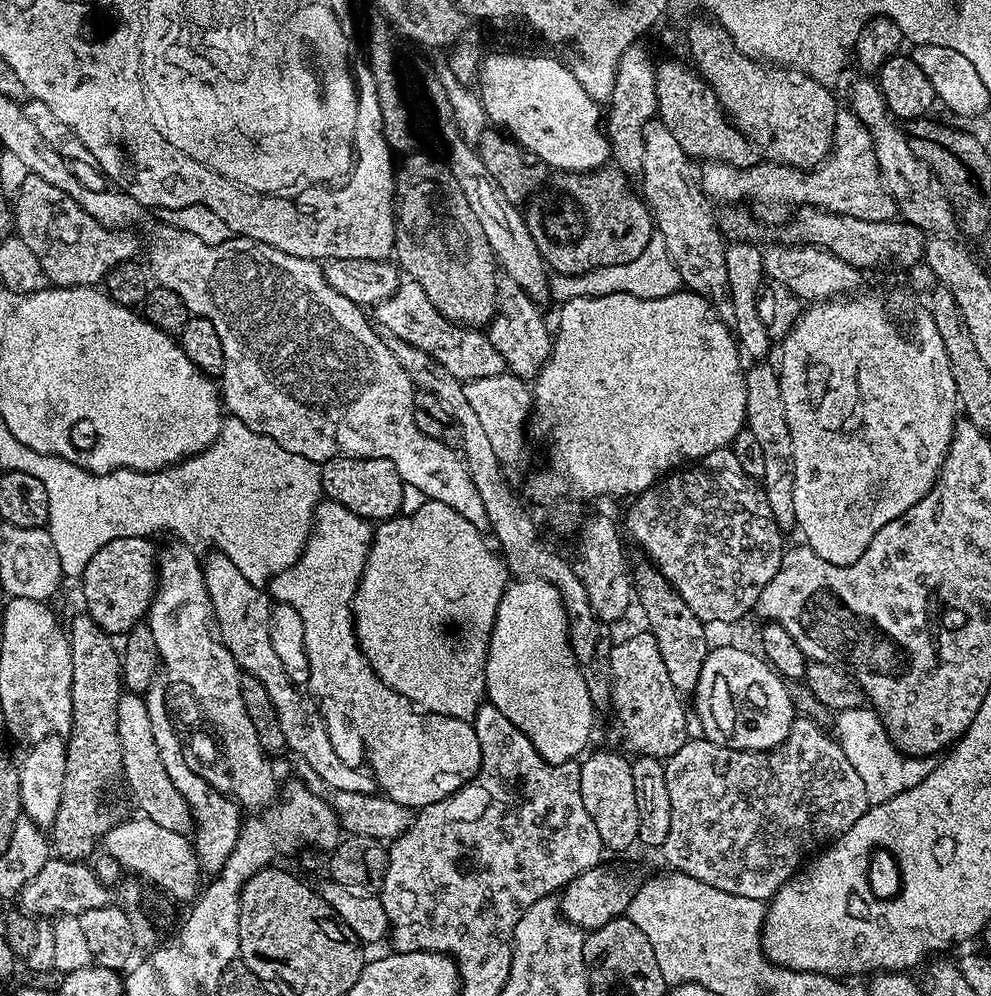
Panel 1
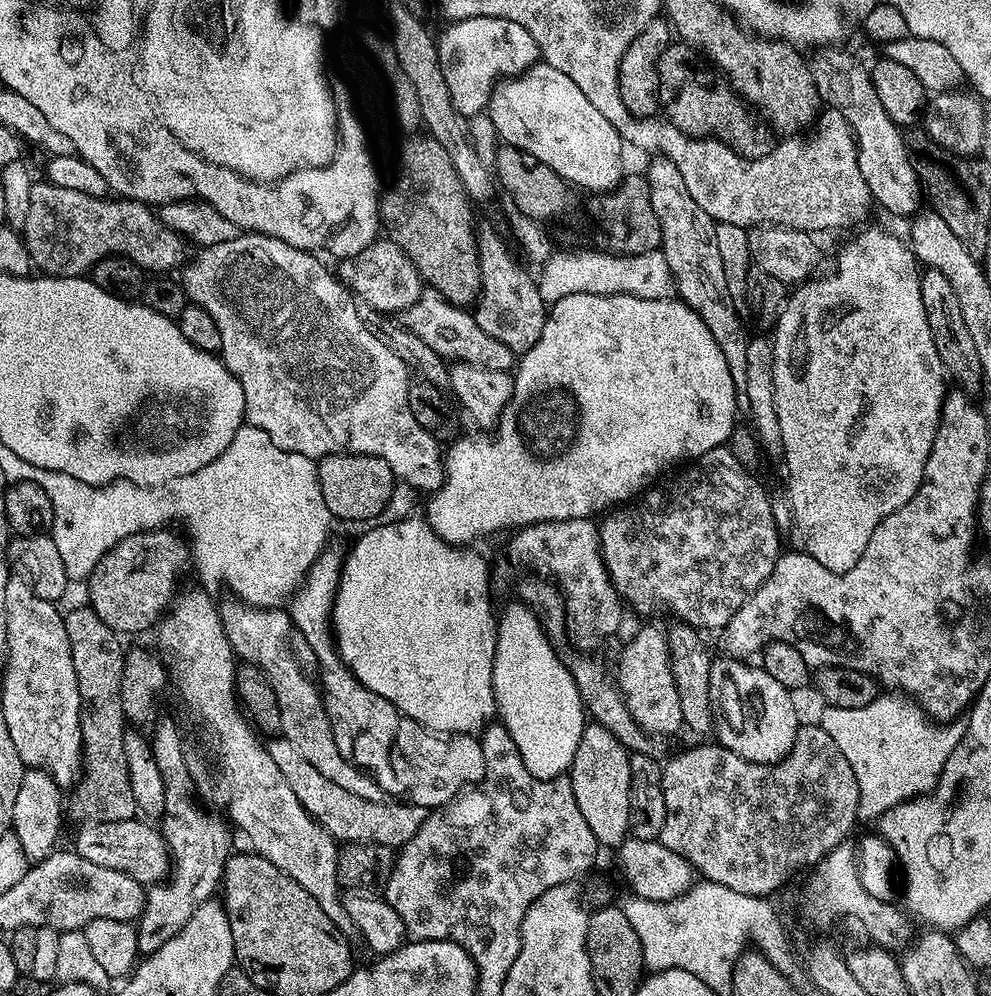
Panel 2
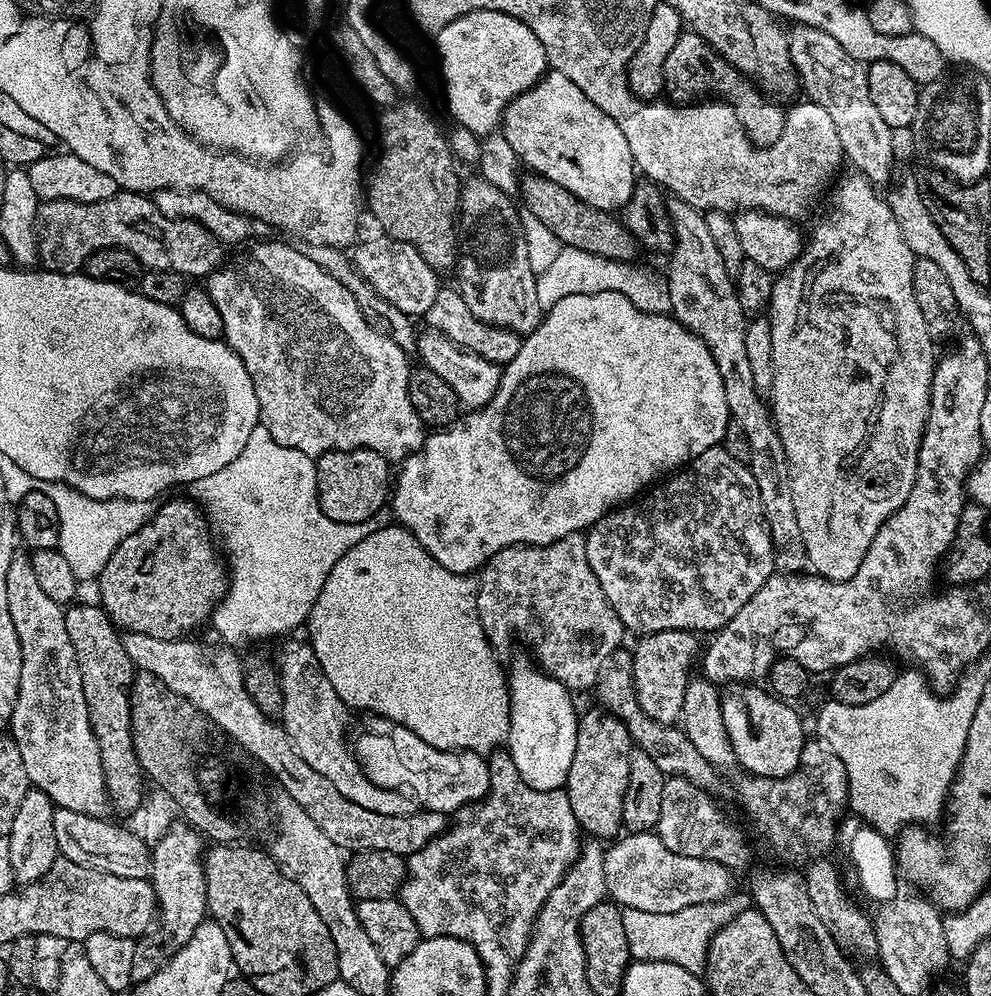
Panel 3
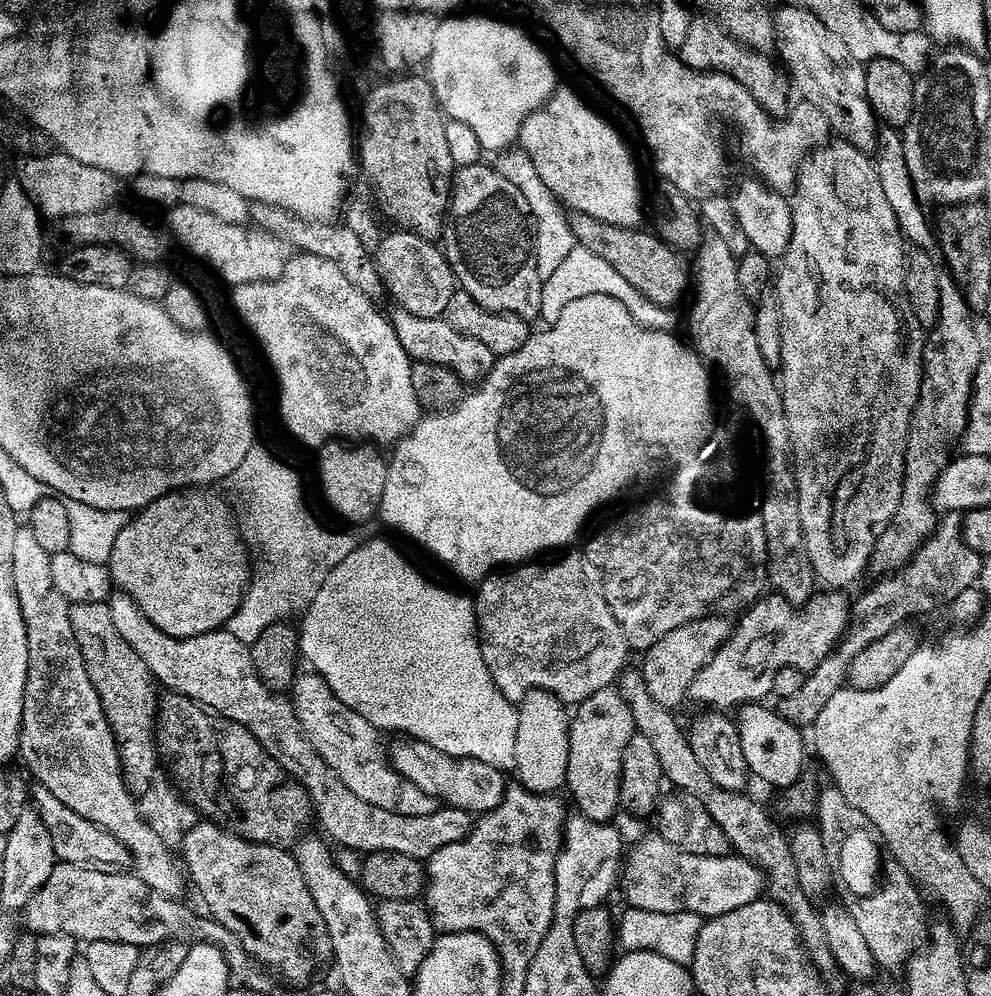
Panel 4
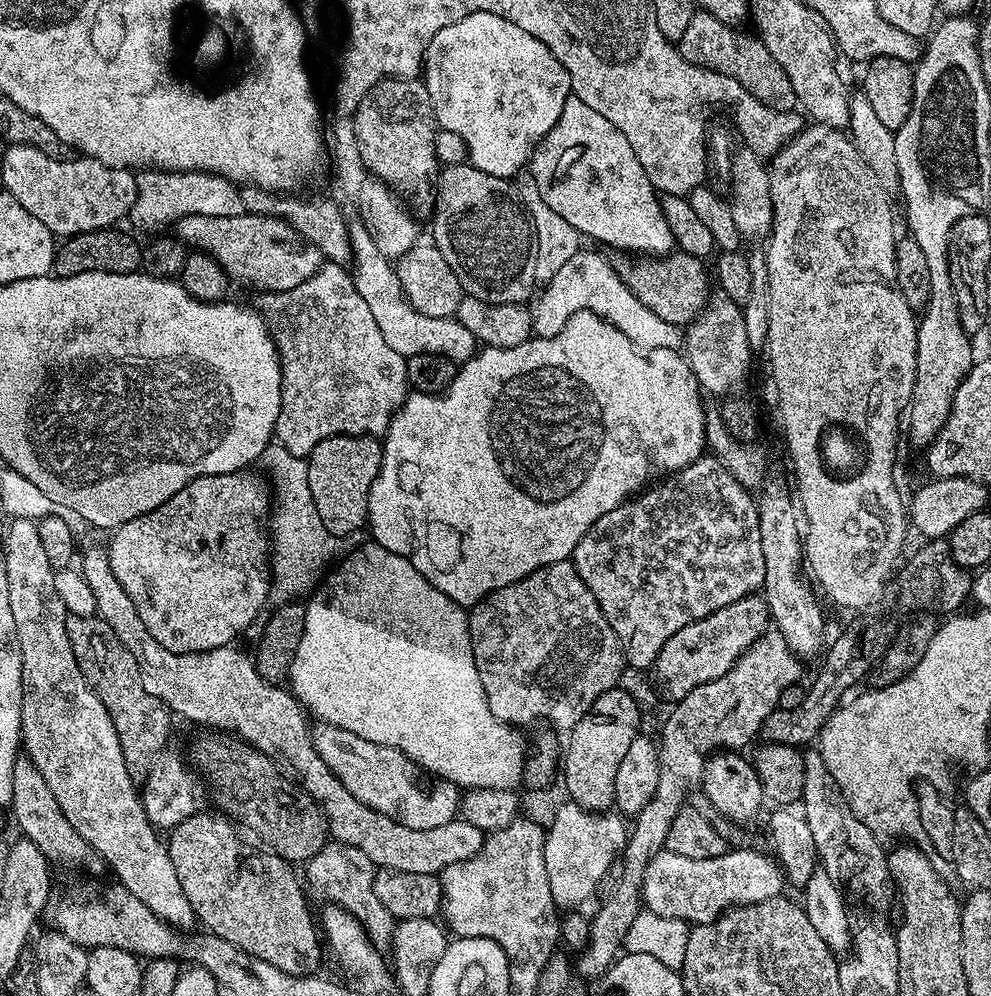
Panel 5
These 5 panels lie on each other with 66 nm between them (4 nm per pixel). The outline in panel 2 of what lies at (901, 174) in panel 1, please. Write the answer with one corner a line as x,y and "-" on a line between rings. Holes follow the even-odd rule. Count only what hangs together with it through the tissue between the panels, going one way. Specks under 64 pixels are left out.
836,46
825,47
810,60
812,77
818,86
821,101
827,107
839,110
852,128
858,168
862,170
862,178
873,201
896,216
911,217
921,207
922,181
908,151
905,133
900,133
903,131
892,121
890,114
882,110
869,69
863,68
850,53
839,52
838,49

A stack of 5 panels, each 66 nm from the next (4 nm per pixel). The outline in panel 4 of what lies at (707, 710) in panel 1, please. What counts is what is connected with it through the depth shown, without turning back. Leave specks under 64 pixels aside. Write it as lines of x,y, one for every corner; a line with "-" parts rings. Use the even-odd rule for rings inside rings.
745,705
739,709
738,727
740,730
740,741
742,742
742,754
746,754
746,766
753,777
756,776
764,784
769,784
772,788
783,790
797,784
805,775
804,772
804,740
800,737
801,729
795,724
779,715
771,707
762,708
762,705

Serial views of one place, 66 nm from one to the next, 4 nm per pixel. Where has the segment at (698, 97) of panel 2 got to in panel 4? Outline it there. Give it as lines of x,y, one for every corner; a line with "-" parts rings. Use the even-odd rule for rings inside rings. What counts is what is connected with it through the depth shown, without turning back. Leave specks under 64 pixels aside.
708,18
693,19
690,30
686,33
686,42
682,42
678,49
678,59
683,64
699,66
704,70
715,70
731,76
741,88
747,88
750,98
760,104
769,117
783,118
788,115
790,107
790,101
788,101
789,77
775,63
772,65
762,56
765,55
736,43
731,36
721,31
718,24

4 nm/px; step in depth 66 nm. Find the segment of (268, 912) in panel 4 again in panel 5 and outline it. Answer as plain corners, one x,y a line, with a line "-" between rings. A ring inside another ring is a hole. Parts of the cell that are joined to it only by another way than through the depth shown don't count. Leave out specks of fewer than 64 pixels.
196,811
166,836
170,862
174,862
174,874
178,874
178,882
182,882
182,890
190,902
193,917
199,923
201,920
211,935
226,938
226,942
241,948
248,956
262,958
262,962
270,962
270,966
278,966
278,970
286,974
313,975
319,969
316,967
320,964
322,936
314,921
314,914
312,916
308,910
308,902
304,898
306,890
301,877
300,880
296,877
297,869
273,852
243,844
236,837
237,829
228,817
212,812

